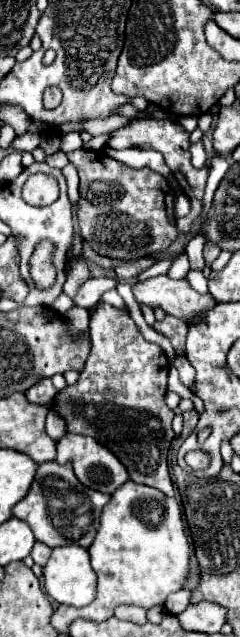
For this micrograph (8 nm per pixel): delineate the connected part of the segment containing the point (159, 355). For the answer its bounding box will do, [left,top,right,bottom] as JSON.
[48,302,174,496]

